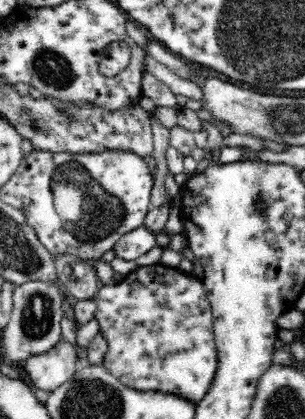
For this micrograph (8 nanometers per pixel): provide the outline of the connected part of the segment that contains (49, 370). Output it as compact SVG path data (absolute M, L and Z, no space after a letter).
M66 340L57 342L51 350L25 359L23 368L36 389L53 392L63 382L73 378L80 366L75 347Z

